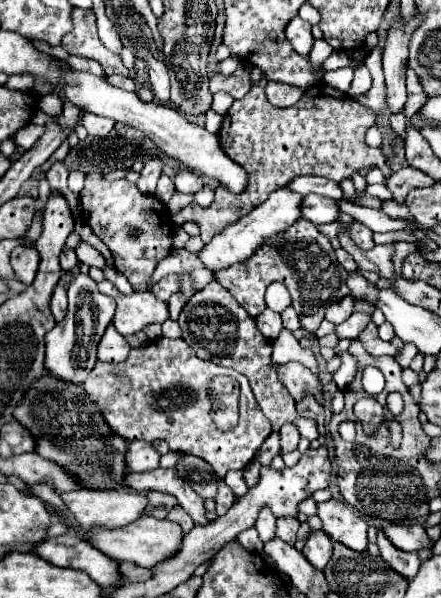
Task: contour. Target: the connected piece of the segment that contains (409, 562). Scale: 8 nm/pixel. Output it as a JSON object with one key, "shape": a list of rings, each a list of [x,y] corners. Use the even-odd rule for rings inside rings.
{"shape":[[[378,527],[378,541],[376,541],[378,549],[380,549],[380,555],[382,559],[394,569],[398,571],[400,575],[412,579],[416,573],[418,573],[418,567],[420,567],[420,557],[418,553],[406,553],[406,551],[400,551],[400,549],[394,549],[394,545],[390,545],[390,541],[386,541],[386,535],[382,533],[382,529]]]}

